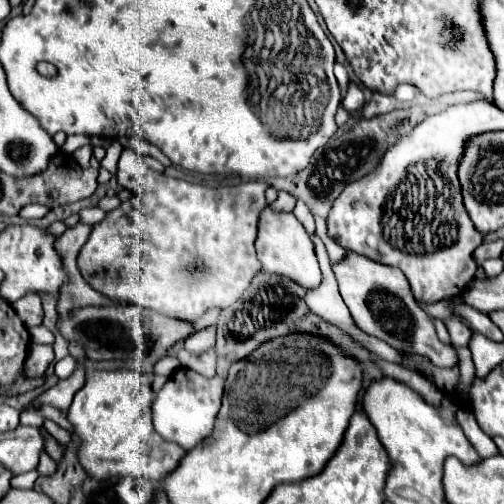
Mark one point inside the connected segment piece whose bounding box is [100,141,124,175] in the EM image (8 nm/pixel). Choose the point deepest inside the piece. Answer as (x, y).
(114, 149)

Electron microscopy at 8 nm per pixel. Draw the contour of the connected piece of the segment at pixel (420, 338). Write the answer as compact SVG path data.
M350 251L344 259L340 259L338 263L332 263L332 271L340 285L342 299L348 305L356 325L362 331L386 341L398 351L426 355L438 367L458 365L456 351L452 349L452 345L440 343L434 331L432 317L420 309L420 305L416 303L410 291L410 283L406 275L398 271L398 267L382 265L372 259L366 259L364 255Z

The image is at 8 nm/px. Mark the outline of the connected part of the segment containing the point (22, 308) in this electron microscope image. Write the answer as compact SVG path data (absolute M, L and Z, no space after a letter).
M38 293L24 295L12 307L18 313L18 317L26 323L26 327L32 327L32 325L40 325L42 323L44 311L42 311L42 301L40 301L40 295Z

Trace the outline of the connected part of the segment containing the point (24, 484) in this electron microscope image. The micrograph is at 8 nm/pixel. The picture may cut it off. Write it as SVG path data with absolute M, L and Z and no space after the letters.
M30 471L30 473L24 473L24 475L14 475L12 477L12 487L16 487L16 489L32 489L38 475L40 475L38 471Z

